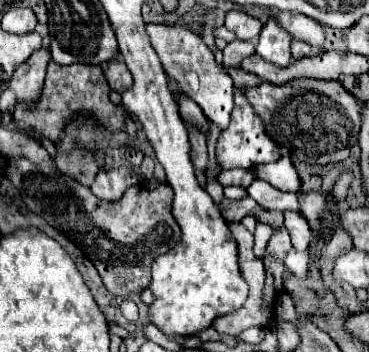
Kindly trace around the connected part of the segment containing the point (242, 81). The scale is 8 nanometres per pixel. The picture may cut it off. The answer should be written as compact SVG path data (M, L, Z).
M222 66L222 70L234 80L234 86L236 88L244 88L244 86L256 86L256 84L260 84L262 80L260 78L254 78L254 74L248 74L248 72L244 72L244 70L240 70L240 68L230 68L230 66Z

